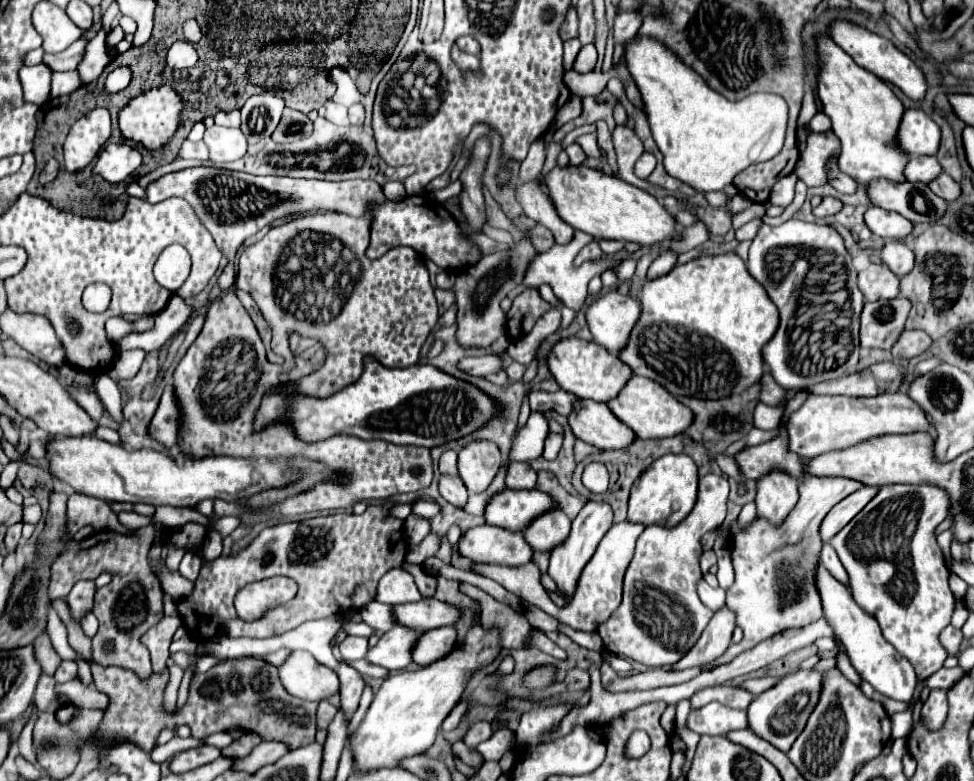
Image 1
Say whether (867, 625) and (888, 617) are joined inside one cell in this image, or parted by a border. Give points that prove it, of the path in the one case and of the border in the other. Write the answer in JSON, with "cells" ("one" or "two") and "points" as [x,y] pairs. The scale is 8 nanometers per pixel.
{"cells":"two","points":[[850,588],[851,593],[854,594],[855,603],[863,611],[873,614],[873,617],[879,622],[883,637],[904,658],[911,662],[919,681]]}

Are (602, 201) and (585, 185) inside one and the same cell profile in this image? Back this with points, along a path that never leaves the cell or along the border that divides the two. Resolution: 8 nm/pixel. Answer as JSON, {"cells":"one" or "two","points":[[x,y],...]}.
{"cells":"one","points":[[597,189]]}

